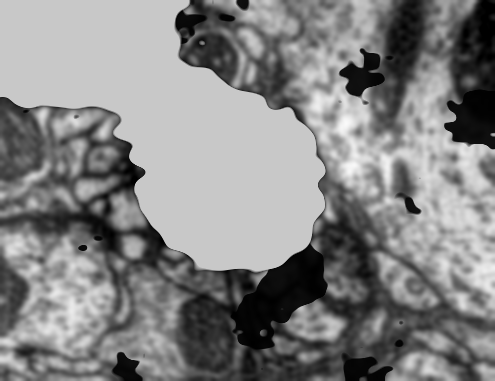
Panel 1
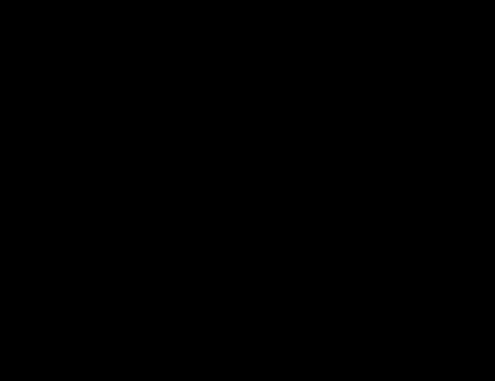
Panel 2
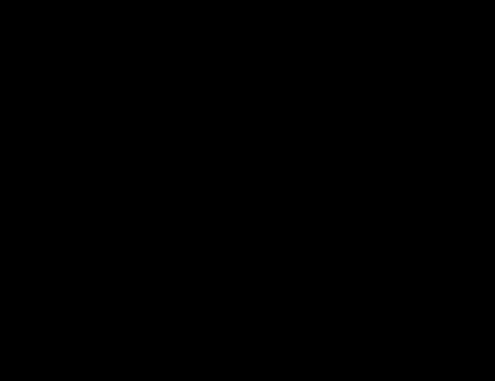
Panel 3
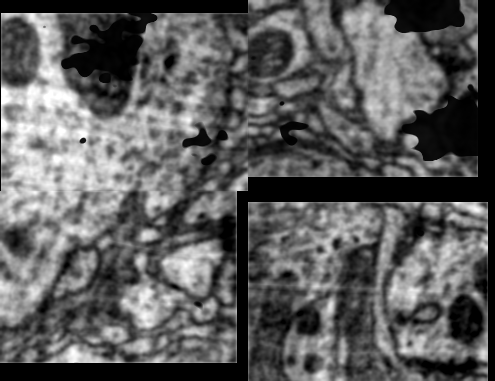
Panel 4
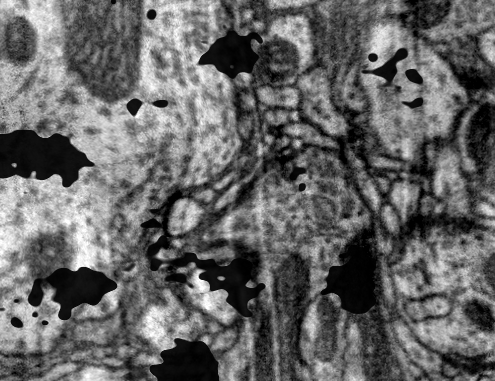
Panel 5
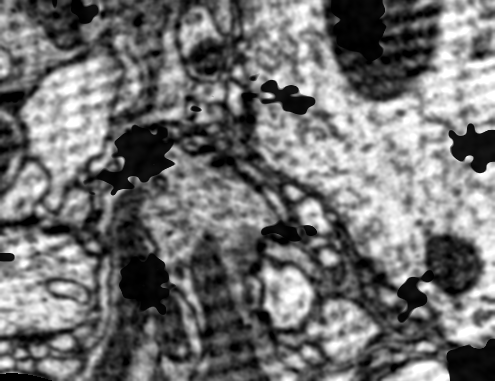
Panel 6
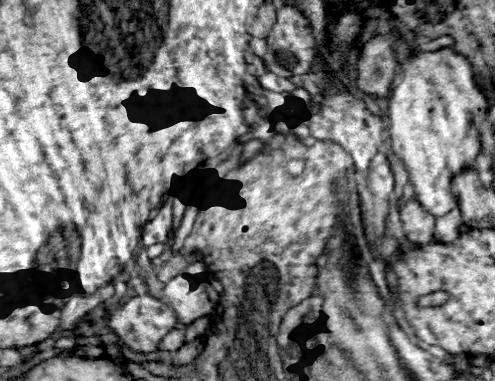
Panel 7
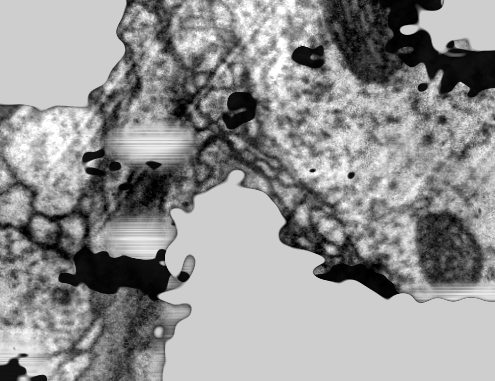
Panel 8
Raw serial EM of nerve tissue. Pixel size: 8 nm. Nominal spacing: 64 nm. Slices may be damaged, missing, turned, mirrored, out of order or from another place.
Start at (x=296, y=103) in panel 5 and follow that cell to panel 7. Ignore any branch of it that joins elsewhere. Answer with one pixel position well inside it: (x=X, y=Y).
(x=272, y=82)

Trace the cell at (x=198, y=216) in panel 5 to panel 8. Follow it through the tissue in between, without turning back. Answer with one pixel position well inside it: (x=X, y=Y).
(x=327, y=227)

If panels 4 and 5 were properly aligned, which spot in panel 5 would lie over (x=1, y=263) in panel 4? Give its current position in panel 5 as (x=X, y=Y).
(x=24, y=284)

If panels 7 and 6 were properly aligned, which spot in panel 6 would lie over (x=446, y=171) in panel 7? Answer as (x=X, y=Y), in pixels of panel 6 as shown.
(x=46, y=173)

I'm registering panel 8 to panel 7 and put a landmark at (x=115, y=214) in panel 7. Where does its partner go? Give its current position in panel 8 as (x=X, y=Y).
(x=380, y=212)

